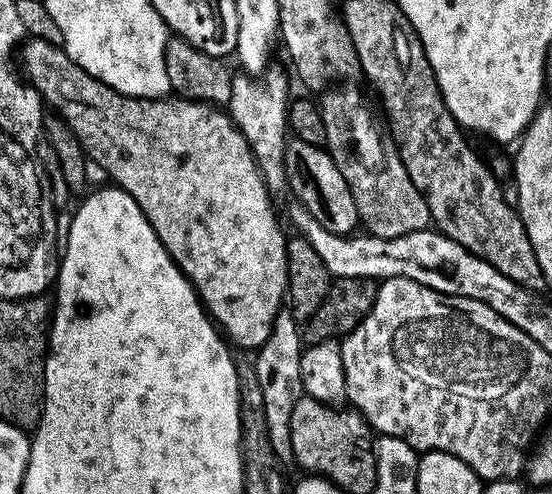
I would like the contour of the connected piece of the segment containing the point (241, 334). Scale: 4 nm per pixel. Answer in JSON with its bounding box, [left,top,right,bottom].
[20,38,288,349]

